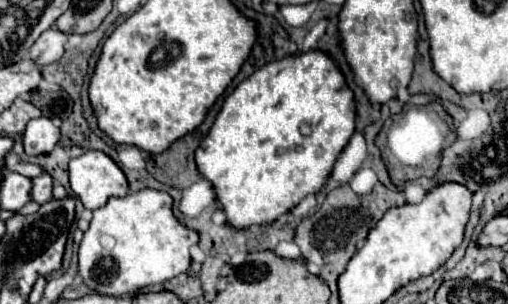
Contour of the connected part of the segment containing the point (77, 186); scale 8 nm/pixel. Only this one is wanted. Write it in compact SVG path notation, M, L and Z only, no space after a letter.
M100 150L72 158L68 164L68 182L74 198L80 198L88 210L102 208L112 196L128 194L128 180L122 170Z

